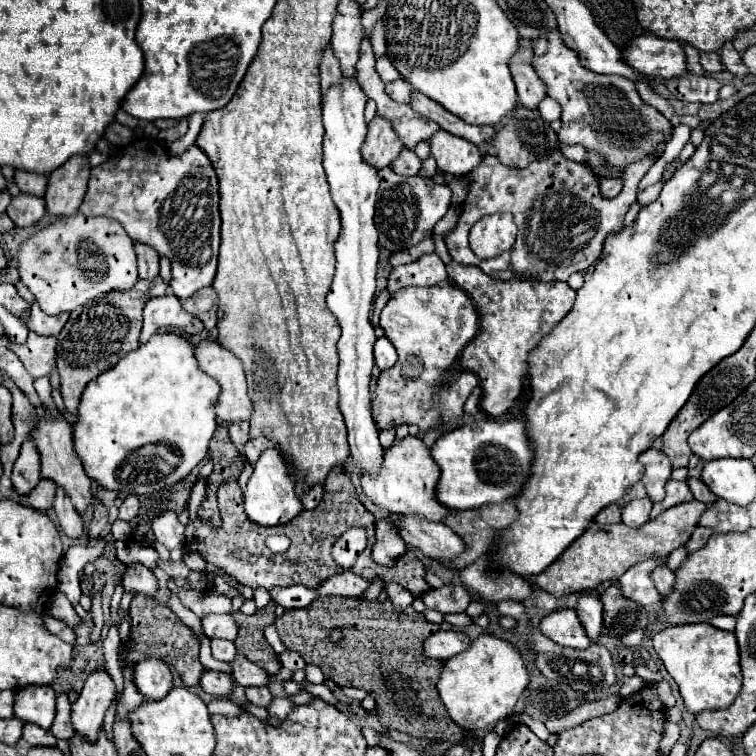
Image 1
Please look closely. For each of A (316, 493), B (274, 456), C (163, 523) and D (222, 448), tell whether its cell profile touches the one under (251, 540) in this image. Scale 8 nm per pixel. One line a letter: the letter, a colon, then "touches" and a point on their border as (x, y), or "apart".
A: touches (320, 499)
B: touches (265, 525)
C: touches (185, 537)
D: touches (228, 479)

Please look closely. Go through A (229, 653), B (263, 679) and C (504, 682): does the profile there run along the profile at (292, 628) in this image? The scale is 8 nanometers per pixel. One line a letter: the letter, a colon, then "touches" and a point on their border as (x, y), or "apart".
A: apart
B: apart
C: touches (442, 700)

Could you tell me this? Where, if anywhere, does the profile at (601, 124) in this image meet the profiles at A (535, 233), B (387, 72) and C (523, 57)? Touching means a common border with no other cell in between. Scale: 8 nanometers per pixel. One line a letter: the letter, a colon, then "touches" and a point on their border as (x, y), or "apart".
A: touches (637, 160)
B: apart
C: touches (536, 70)

